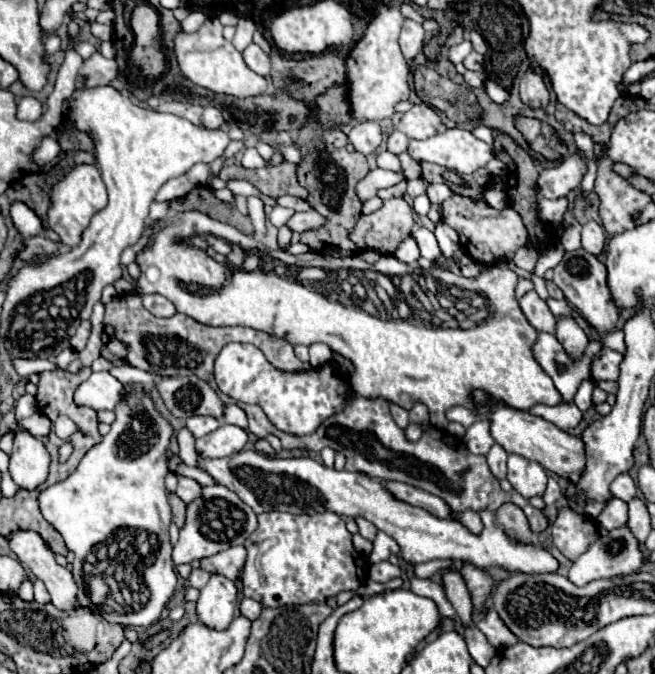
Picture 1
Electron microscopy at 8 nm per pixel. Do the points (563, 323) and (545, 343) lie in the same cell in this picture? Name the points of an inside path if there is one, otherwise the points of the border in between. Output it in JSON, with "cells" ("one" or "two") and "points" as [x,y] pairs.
{"cells":"two","points":[[555,333],[556,338],[574,362],[579,362],[579,359],[583,358],[589,341]]}

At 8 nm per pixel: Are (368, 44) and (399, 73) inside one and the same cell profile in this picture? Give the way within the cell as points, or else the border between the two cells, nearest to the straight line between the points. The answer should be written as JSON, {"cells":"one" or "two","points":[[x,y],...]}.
{"cells":"one","points":[[385,66]]}

